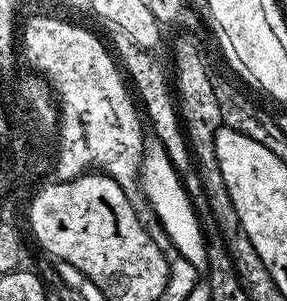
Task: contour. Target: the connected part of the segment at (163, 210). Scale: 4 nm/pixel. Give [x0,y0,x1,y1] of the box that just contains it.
[140,121,208,269]

